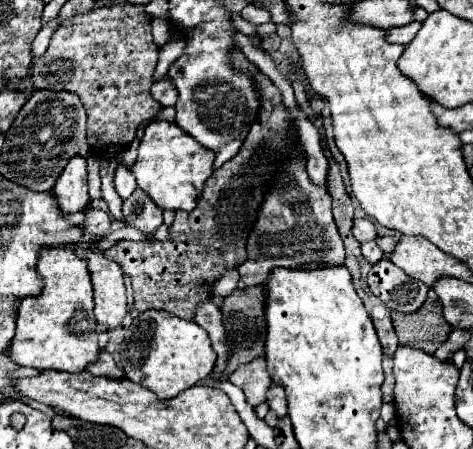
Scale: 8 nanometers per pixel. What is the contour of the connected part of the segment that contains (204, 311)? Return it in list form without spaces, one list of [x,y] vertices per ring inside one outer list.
[[[208,298],[208,300],[202,302],[202,304],[198,304],[194,322],[208,332],[208,336],[210,336],[210,340],[212,340],[212,348],[214,348],[214,352],[218,354],[216,368],[214,368],[214,372],[212,372],[212,378],[216,378],[216,376],[220,376],[220,372],[224,370],[228,352],[226,352],[226,346],[224,346],[222,314],[220,314],[220,308],[212,302],[212,298]]]

